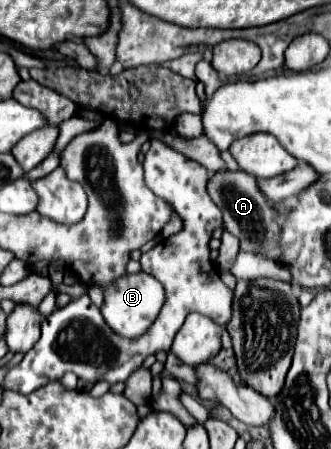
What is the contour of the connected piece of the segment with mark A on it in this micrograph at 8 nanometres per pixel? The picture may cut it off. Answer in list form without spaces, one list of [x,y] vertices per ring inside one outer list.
[[[216,171],[208,179],[208,195],[222,211],[224,229],[240,239],[240,249],[250,251],[256,255],[262,255],[270,261],[280,261],[282,249],[280,249],[280,225],[276,221],[278,211],[274,209],[274,203],[264,197],[264,193],[258,189],[256,177],[244,173],[244,171]]]

